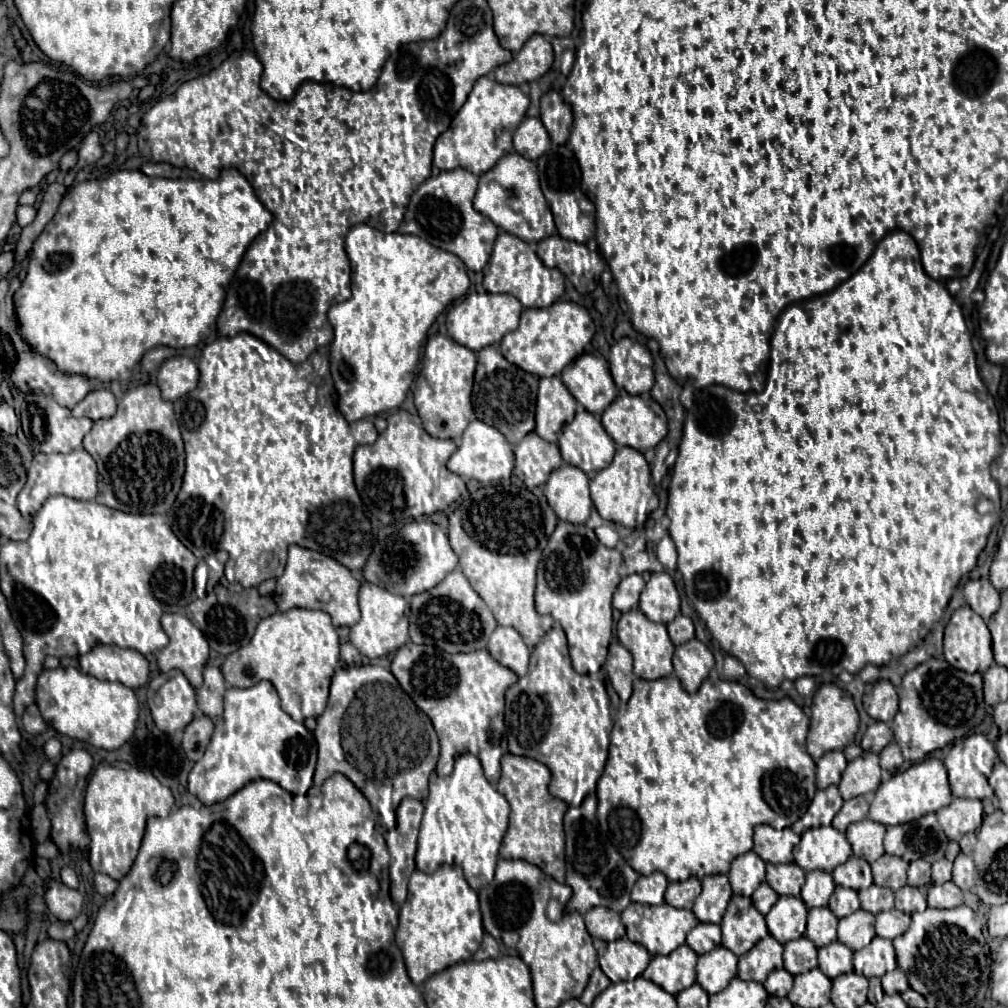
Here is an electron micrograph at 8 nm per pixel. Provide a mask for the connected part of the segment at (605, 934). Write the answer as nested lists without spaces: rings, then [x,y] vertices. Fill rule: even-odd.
[[[597,906],[597,910],[589,910],[589,914],[585,914],[585,926],[589,934],[597,940],[611,942],[623,936],[623,924],[619,914],[613,910],[605,910],[605,906]]]

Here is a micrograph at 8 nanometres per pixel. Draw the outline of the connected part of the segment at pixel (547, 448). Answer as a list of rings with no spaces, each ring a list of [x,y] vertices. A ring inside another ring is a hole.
[[[529,432],[515,446],[515,474],[531,490],[547,482],[549,474],[563,464],[561,452],[555,444],[537,438],[535,432]]]

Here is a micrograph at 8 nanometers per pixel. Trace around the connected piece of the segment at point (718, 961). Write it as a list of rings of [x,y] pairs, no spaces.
[[[717,946],[709,954],[701,954],[697,962],[697,984],[707,994],[721,992],[737,976],[737,956]]]

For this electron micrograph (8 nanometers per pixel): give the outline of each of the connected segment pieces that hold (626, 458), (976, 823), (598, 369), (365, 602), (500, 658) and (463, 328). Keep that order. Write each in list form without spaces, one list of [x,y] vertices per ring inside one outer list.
[[[617,448],[611,466],[597,472],[591,480],[591,498],[601,514],[601,518],[611,520],[615,524],[623,524],[627,528],[636,528],[645,524],[646,520],[658,507],[658,496],[651,484],[651,470],[645,462],[643,454],[633,448]]]
[[[953,798],[949,806],[937,812],[937,818],[947,838],[959,842],[965,834],[979,830],[983,820],[983,806],[981,806],[981,800]]]
[[[579,356],[561,372],[561,380],[591,414],[601,414],[617,396],[617,386],[603,356]]]
[[[363,582],[359,588],[359,608],[361,608],[361,620],[351,626],[349,630],[349,640],[357,650],[367,656],[367,658],[379,658],[389,652],[395,652],[399,646],[403,646],[409,638],[407,628],[409,628],[409,602],[403,596],[391,594],[385,588]]]
[[[497,626],[489,638],[487,646],[489,654],[509,670],[513,670],[519,678],[527,674],[529,666],[529,648],[525,646],[521,634],[509,626]]]
[[[471,292],[447,312],[447,332],[461,346],[467,346],[469,350],[479,352],[485,346],[501,342],[501,338],[507,332],[513,332],[519,326],[521,310],[523,310],[521,302],[517,302],[517,298],[513,298],[511,294],[487,294],[487,292],[477,294],[477,292]]]

